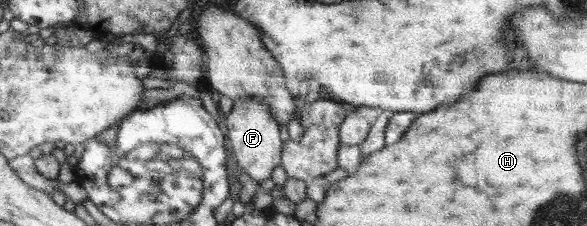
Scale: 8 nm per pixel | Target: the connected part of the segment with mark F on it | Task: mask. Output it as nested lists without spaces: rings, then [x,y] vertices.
[[[237,99],[233,110],[226,116],[230,145],[238,169],[248,174],[258,185],[262,184],[264,180],[271,178],[274,170],[280,166],[283,142],[279,138],[276,118],[273,118],[267,106],[263,106],[261,102],[253,102],[253,99]]]

